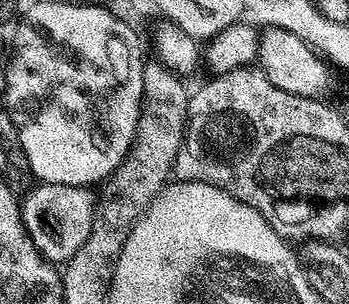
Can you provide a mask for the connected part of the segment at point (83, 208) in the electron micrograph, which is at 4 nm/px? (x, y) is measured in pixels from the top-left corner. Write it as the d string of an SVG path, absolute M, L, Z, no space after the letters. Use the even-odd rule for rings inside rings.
M45 182L27 190L21 200L23 223L33 244L48 262L65 264L75 255L77 248L81 248L85 240L89 240L96 201L96 191L85 186L66 186Z

